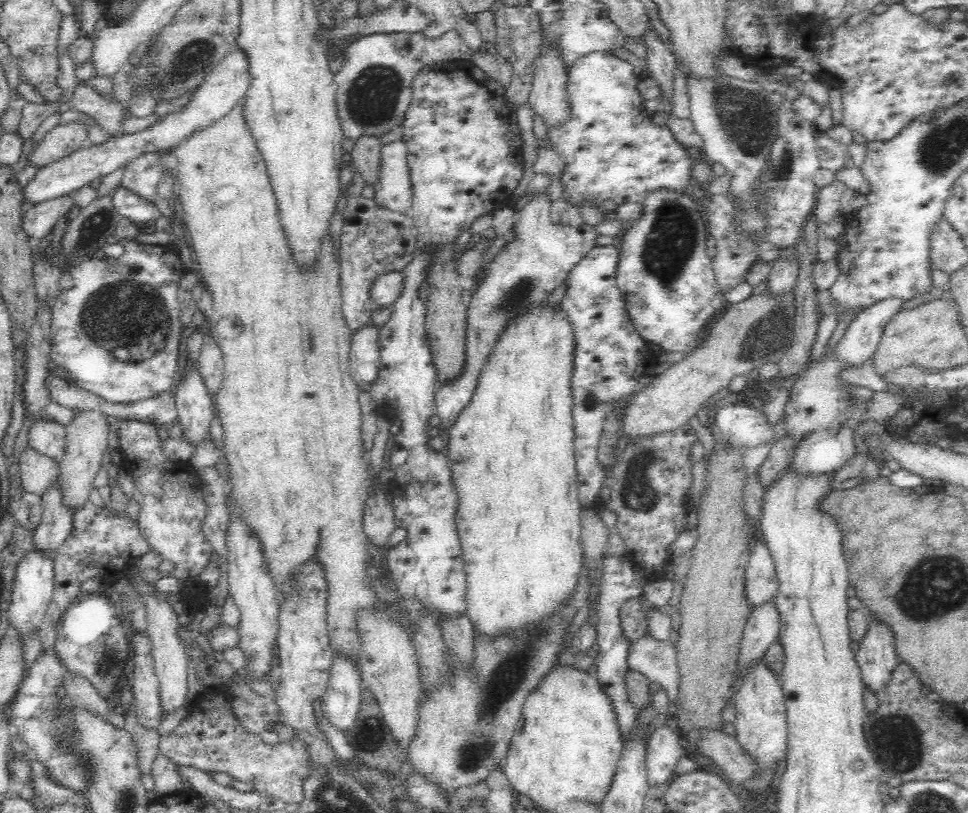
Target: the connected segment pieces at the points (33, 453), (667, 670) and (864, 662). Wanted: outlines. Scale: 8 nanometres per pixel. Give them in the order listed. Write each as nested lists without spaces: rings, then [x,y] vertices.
[[[30,445],[22,450],[17,463],[20,467],[20,480],[25,491],[38,495],[52,482],[58,479],[59,467],[57,461],[51,459]]]
[[[650,633],[643,634],[630,646],[628,669],[640,671],[650,681],[657,682],[674,702],[679,691],[677,646],[668,640],[658,640]]]
[[[870,610],[867,611],[865,617],[867,620],[866,634],[863,634],[863,637],[858,642],[860,648],[856,650],[855,660],[861,670],[861,678],[865,686],[874,693],[887,683],[892,670],[894,670],[899,660],[894,629],[888,623],[884,623],[880,617],[876,617],[876,613]]]

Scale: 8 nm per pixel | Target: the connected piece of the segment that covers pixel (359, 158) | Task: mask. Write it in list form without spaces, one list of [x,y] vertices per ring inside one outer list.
[[[362,135],[355,138],[351,157],[357,165],[359,174],[367,180],[367,186],[372,186],[378,180],[380,172],[380,141],[376,135]]]

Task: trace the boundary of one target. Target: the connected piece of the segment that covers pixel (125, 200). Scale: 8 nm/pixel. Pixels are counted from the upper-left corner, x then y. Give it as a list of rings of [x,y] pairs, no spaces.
[[[116,188],[112,201],[114,201],[120,215],[132,219],[139,225],[144,225],[148,220],[156,220],[162,216],[160,208],[156,206],[154,201],[142,198],[126,188]]]

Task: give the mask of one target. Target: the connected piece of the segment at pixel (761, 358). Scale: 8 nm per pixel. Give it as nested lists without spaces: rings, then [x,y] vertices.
[[[794,288],[783,293],[762,292],[754,294],[736,303],[726,305],[724,314],[710,326],[706,340],[699,344],[684,360],[671,363],[668,370],[661,374],[655,374],[648,385],[632,395],[626,406],[624,422],[620,428],[621,436],[627,438],[634,435],[651,435],[660,431],[675,429],[688,423],[688,420],[696,415],[700,406],[708,402],[709,398],[728,386],[732,378],[736,376],[748,376],[748,372],[769,364],[777,363],[782,355],[789,349],[794,338],[794,325],[797,318],[796,305],[794,305]]]

